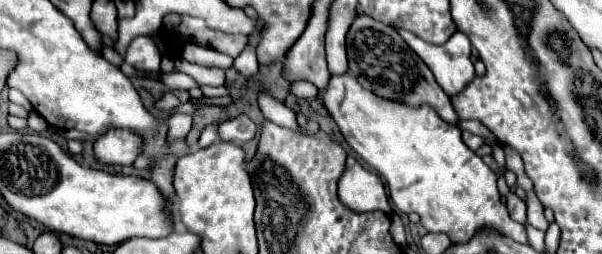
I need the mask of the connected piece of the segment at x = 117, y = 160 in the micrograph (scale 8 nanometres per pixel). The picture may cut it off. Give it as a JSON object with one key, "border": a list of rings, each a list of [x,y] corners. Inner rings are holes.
{"border":[[[111,129],[93,143],[93,157],[101,165],[131,165],[141,153],[141,141],[127,129]]]}

